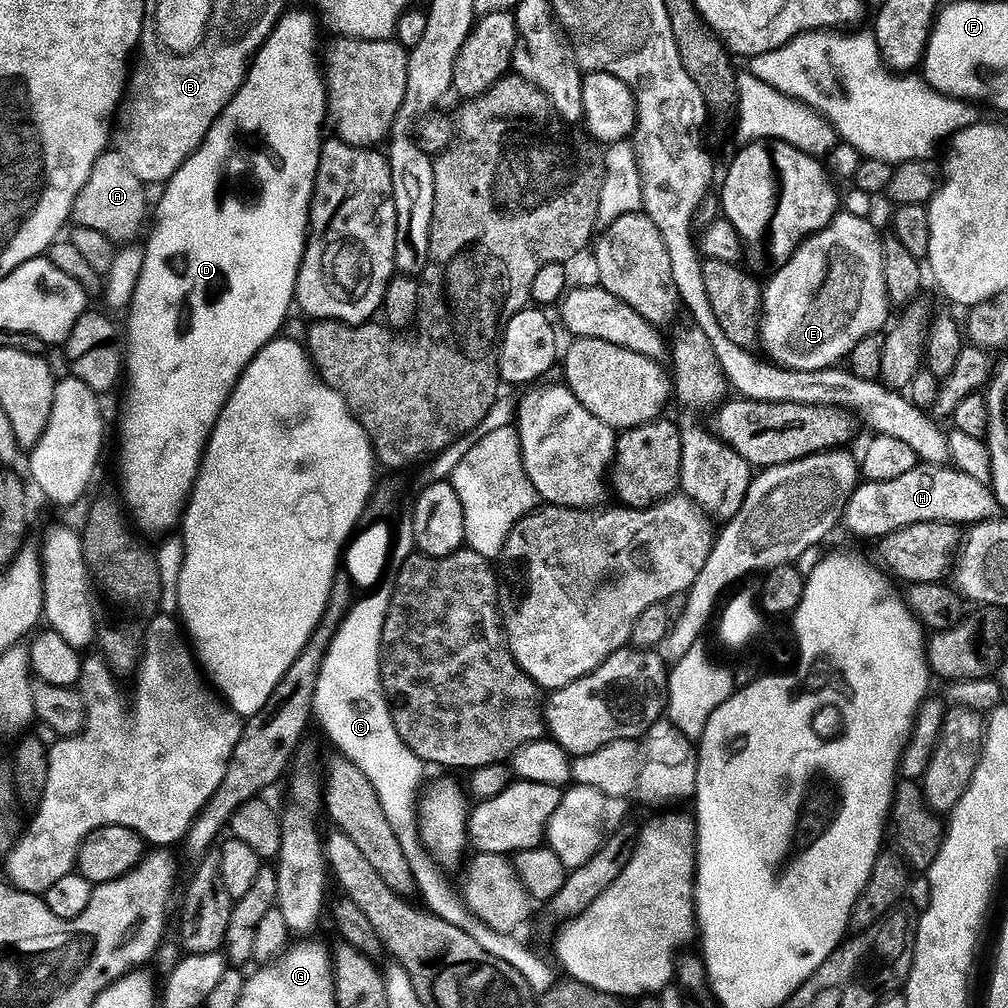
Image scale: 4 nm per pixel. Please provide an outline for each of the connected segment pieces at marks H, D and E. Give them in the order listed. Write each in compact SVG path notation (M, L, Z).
M918 462L906 474L890 481L872 481L865 479L857 483L850 498L844 503L842 513L843 527L848 527L856 536L874 536L881 538L888 532L898 531L912 523L938 522L952 523L959 526L971 526L980 520L991 520L1001 511L1000 503L987 483L972 478L970 474L958 471L953 466Z
M293 10L285 11L284 15L277 20L275 26L272 28L272 33L264 39L264 45L256 51L255 56L252 57L248 65L248 73L244 75L244 81L240 83L240 89L230 98L230 102L224 109L221 110L219 116L216 117L215 122L210 126L210 130L204 135L204 141L197 146L194 151L189 154L182 162L182 166L178 166L178 170L170 179L163 185L164 193L160 196L160 201L156 204L156 221L152 224L152 233L148 236L148 244L143 245L144 261L141 266L141 273L138 274L137 285L134 286L132 300L129 302L126 309L128 321L122 324L122 368L126 373L126 380L128 376L128 389L124 392L124 413L120 416L120 488L124 491L122 495L123 503L126 505L127 511L136 519L136 524L144 532L160 532L159 534L168 534L173 531L172 528L181 523L184 506L188 502L188 495L192 492L192 483L196 481L196 474L200 471L200 459L204 457L204 447L208 444L208 435L212 432L214 422L218 418L218 414L222 410L222 406L228 400L229 394L234 390L234 386L238 382L238 378L242 374L242 370L249 362L254 359L256 352L262 345L267 344L269 340L277 335L276 332L284 324L284 319L288 316L288 307L291 309L294 304L294 297L292 291L294 290L294 282L296 281L296 267L300 265L300 259L304 253L304 237L308 230L308 201L312 199L312 183L316 177L316 167L318 166L318 158L320 157L320 145L322 143L322 135L320 131L324 128L324 120L326 124L326 105L328 103L328 95L325 92L325 78L322 75L321 69L317 66L318 56L316 52L316 20L308 12L292 12Z
M845 210L837 211L828 225L822 230L818 230L813 236L807 236L802 243L792 251L792 255L777 267L780 269L769 278L768 284L766 280L762 288L758 344L759 347L764 347L765 354L763 355L767 357L771 363L790 371L800 372L821 371L823 368L839 365L841 361L847 357L848 352L854 350L854 346L858 346L858 342L862 342L862 338L877 335L877 333L889 323L888 310L890 310L890 303L886 281L883 278L883 246L885 241L876 233L876 228L871 222L872 220L867 216L856 217L854 214L850 214Z

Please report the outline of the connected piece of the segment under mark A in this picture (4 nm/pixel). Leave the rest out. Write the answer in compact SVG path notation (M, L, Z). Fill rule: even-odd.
M105 150L94 162L82 190L78 190L74 198L71 223L90 226L90 230L98 230L113 242L135 241L144 220L144 191L144 181L126 166L126 158L115 150Z

